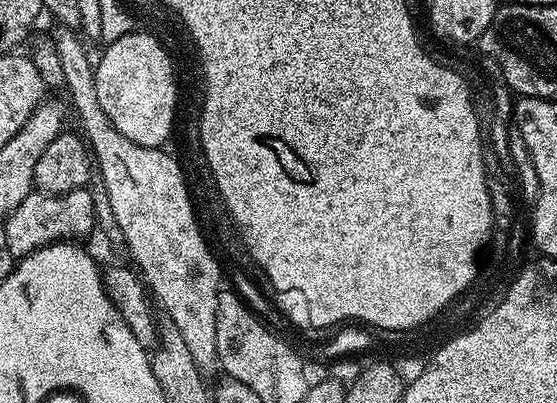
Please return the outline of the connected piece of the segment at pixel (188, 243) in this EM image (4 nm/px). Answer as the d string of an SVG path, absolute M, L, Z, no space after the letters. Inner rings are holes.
M61 27L59 31L60 33L54 36L54 43L58 50L58 58L62 58L63 85L68 88L68 94L80 118L80 126L84 130L83 137L94 155L95 165L100 166L100 182L110 198L110 208L114 210L114 220L120 227L122 242L128 246L134 260L132 262L146 281L155 303L159 307L161 304L168 315L165 317L174 326L178 326L178 334L182 334L182 342L186 342L186 350L190 350L191 357L200 367L201 375L211 378L218 372L220 363L216 323L218 294L222 291L221 261L212 251L209 241L204 241L204 236L200 233L201 221L189 211L189 195L184 193L184 186L180 182L180 174L176 168L177 163L173 163L169 157L162 156L158 150L152 152L138 146L138 142L130 142L126 134L118 134L118 130L114 130L106 110L102 110L102 102L98 102L96 73L93 61L88 61L88 52L84 49L85 41L71 27Z

